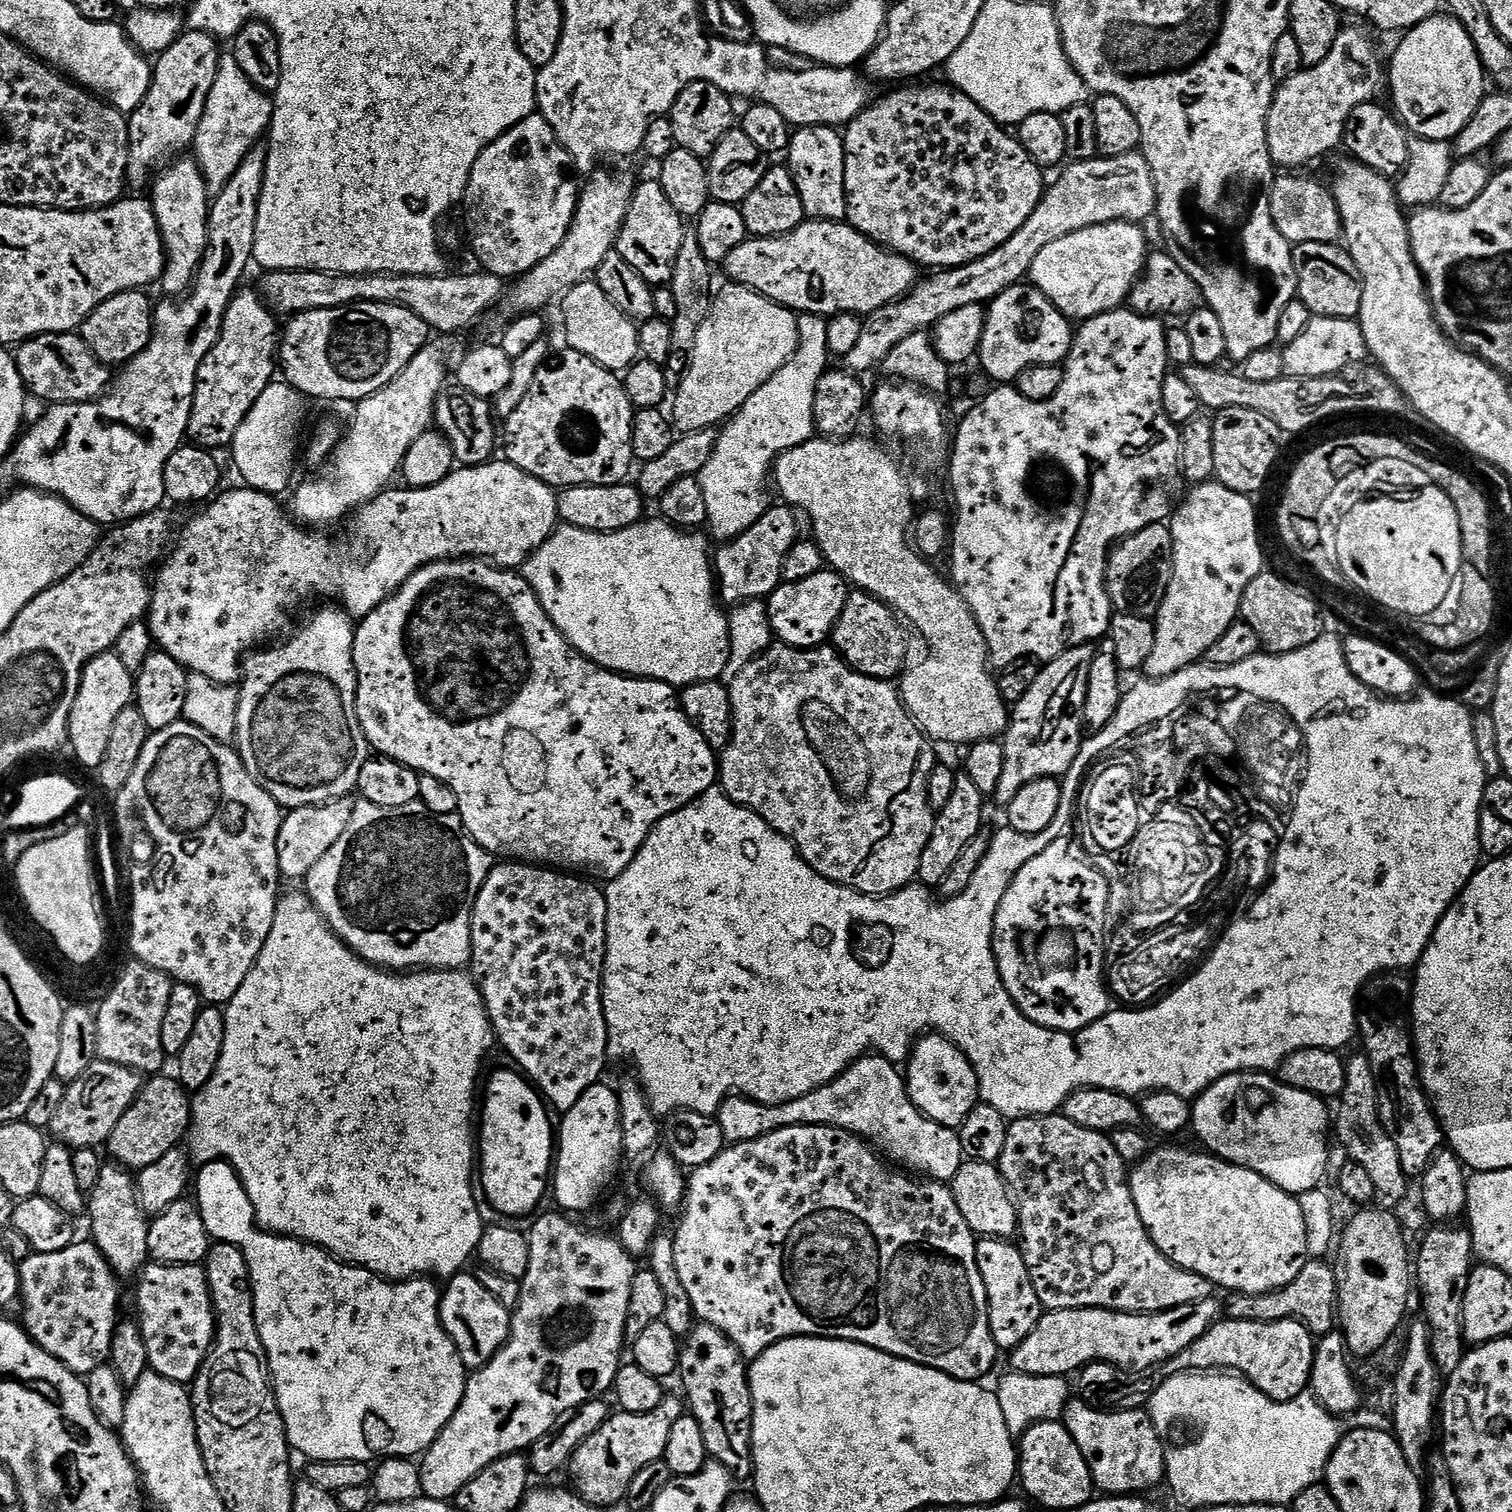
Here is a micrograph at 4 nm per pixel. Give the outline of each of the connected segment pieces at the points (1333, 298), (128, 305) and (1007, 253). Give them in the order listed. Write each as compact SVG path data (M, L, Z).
M1306 242L1292 250L1298 299L1306 302L1313 316L1356 320L1362 310L1362 274L1354 266L1347 247L1339 243Z
M144 290L114 294L114 298L99 304L86 318L86 322L80 325L78 334L102 363L123 366L146 350L154 326L154 300L148 294Z
M1137 150L1130 154L1118 154L1117 156L1101 155L1095 160L1078 160L1069 163L1064 170L1065 172L1053 184L1051 181L1050 187L1038 202L1034 214L1030 214L1030 218L1022 226L1022 230L1018 230L1018 234L1011 236L1002 246L998 246L990 254L969 264L933 271L929 275L932 276L929 280L921 279L916 287L900 300L895 300L894 303L882 306L876 312L869 312L867 316L863 317L864 333L862 338L858 338L854 350L850 350L850 354L846 358L847 371L865 374L864 372L870 371L871 368L879 369L886 356L903 339L931 329L942 318L946 318L946 314L954 314L954 310L962 310L962 306L987 305L994 298L998 298L998 294L1002 294L1002 290L1021 283L1031 273L1034 258L1038 258L1038 250L1042 250L1042 246L1050 246L1050 242L1058 242L1058 238L1062 238L1066 234L1086 230L1086 226L1118 222L1119 220L1144 222L1147 216L1151 217L1155 213L1156 186L1152 170L1146 162L1143 151Z

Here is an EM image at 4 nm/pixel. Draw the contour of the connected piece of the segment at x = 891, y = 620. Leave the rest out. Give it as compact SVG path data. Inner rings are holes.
M852 590L849 591L846 606L832 632L830 644L851 668L873 676L876 680L891 681L905 671L904 659L908 656L908 640L904 637L903 627L905 625L898 619L897 613L878 597Z

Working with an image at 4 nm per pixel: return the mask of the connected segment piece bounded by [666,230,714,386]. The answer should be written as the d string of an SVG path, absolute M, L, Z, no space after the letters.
M685 231L682 238L682 250L678 250L678 262L674 262L674 274L670 281L674 299L678 302L678 314L674 314L671 320L674 330L674 352L666 366L666 382L669 386L679 385L696 345L698 330L702 330L702 322L706 322L712 309L714 299L712 272L714 272L713 265L709 264L706 254L702 254L702 246L698 246L695 231Z

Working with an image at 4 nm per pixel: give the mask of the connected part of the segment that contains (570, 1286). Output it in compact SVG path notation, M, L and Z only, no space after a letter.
M555 1211L548 1212L545 1216L537 1215L535 1217L537 1220L532 1224L532 1229L527 1229L526 1235L530 1246L530 1266L526 1270L520 1286L520 1300L511 1313L512 1325L510 1326L508 1341L500 1347L498 1354L494 1354L494 1358L490 1363L475 1369L467 1377L464 1385L464 1397L458 1406L458 1410L454 1410L450 1422L446 1422L446 1426L438 1434L438 1438L430 1445L428 1451L423 1453L422 1459L419 1461L422 1493L429 1496L431 1500L455 1501L458 1490L462 1490L462 1486L466 1486L466 1482L470 1482L470 1478L474 1478L479 1472L486 1470L486 1466L490 1466L490 1462L508 1456L511 1452L523 1453L525 1450L531 1449L532 1444L538 1438L548 1435L565 1417L575 1412L587 1400L599 1400L607 1397L613 1391L616 1375L622 1363L620 1351L623 1348L625 1351L626 1348L624 1339L626 1314L630 1310L630 1290L638 1271L637 1261L621 1246L615 1235L603 1236L600 1232L587 1232L582 1225L575 1224L572 1221L575 1219L569 1218L563 1211Z

